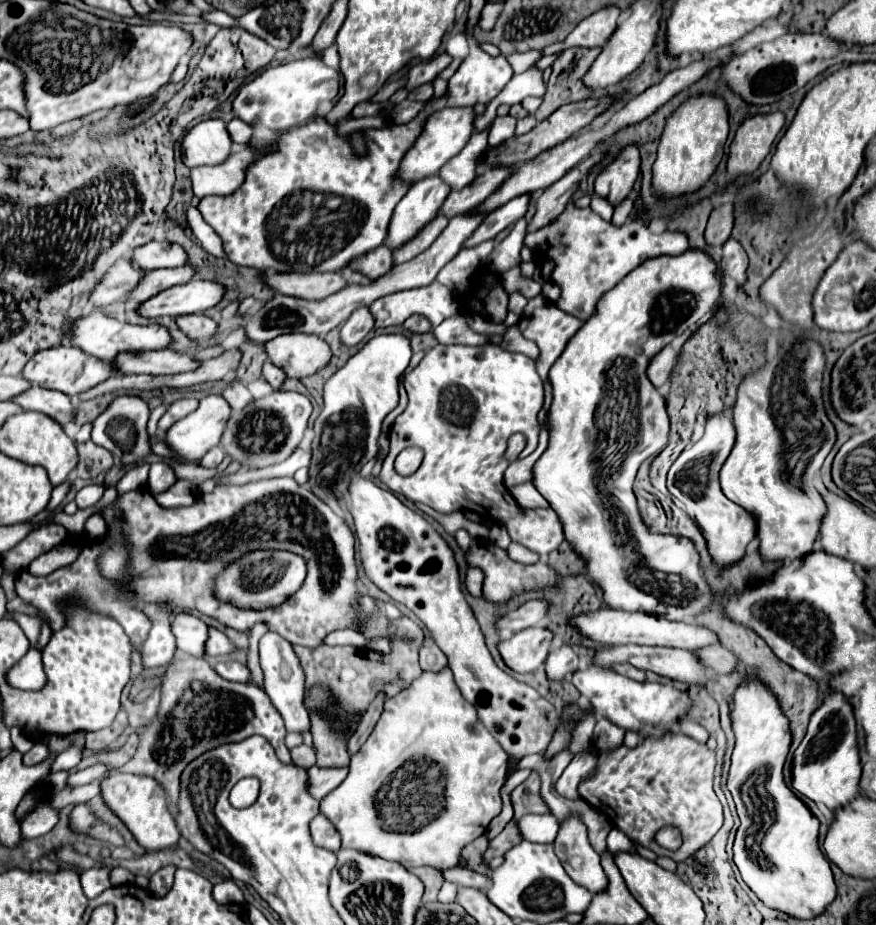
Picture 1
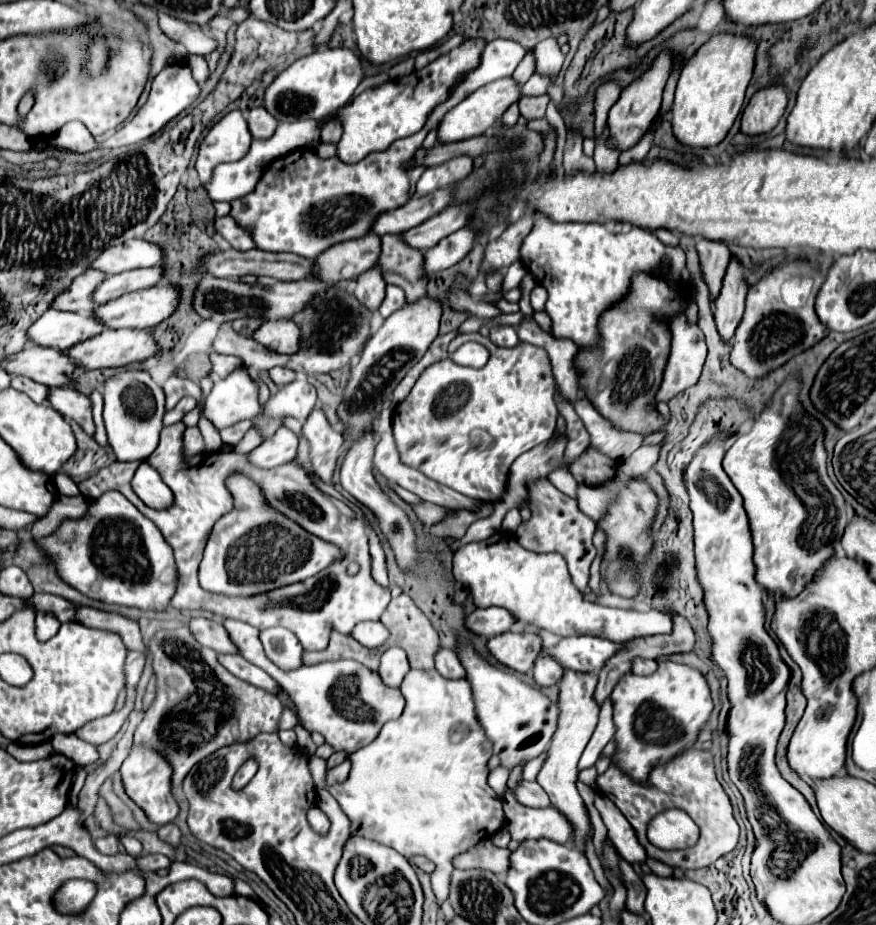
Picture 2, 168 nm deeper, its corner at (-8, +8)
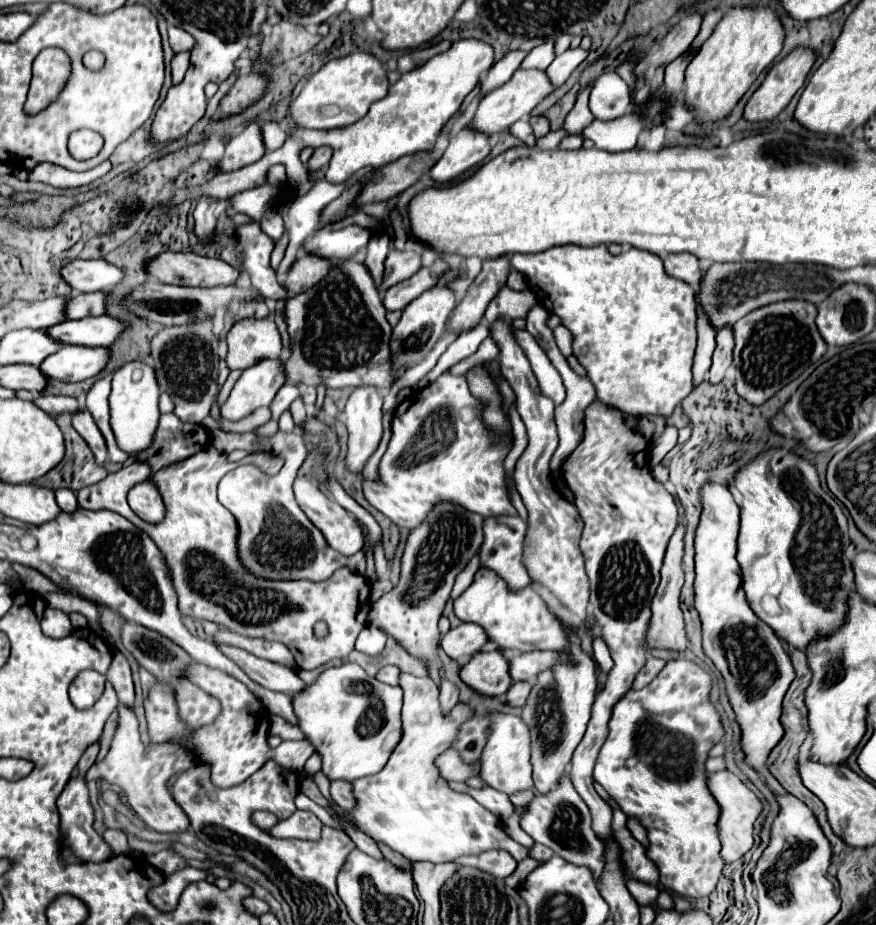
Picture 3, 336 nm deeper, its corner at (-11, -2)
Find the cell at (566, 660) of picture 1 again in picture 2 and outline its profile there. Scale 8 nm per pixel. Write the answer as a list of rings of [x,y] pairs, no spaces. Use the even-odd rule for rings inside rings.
[[[548,658],[534,660],[534,672],[532,680],[536,686],[552,686],[558,684],[558,678],[562,678],[562,668],[556,666],[556,662],[550,662]]]

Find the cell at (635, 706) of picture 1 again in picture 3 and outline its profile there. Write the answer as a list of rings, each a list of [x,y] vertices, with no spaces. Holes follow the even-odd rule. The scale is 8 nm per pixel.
[[[671,660],[665,664],[665,668],[659,672],[659,676],[649,684],[645,686],[643,690],[629,690],[615,706],[613,706],[613,714],[611,714],[611,720],[609,720],[609,736],[599,752],[599,760],[597,760],[597,766],[595,766],[595,780],[607,790],[607,794],[611,798],[615,798],[615,802],[621,806],[621,810],[627,814],[627,816],[635,816],[635,818],[641,818],[641,824],[647,828],[649,832],[649,848],[647,848],[647,856],[657,864],[659,872],[661,872],[661,884],[667,888],[667,890],[673,890],[681,896],[689,896],[689,898],[701,898],[701,896],[707,896],[715,890],[715,884],[721,876],[721,870],[723,870],[723,860],[719,856],[719,850],[721,850],[721,844],[719,844],[719,838],[717,838],[717,828],[715,828],[715,822],[717,822],[717,804],[715,800],[711,798],[707,786],[705,786],[705,768],[703,768],[703,762],[707,760],[707,750],[719,742],[721,734],[723,734],[723,726],[721,726],[721,720],[719,720],[719,714],[717,710],[713,708],[711,700],[709,700],[709,692],[711,692],[711,676],[697,664],[689,662],[689,660]]]

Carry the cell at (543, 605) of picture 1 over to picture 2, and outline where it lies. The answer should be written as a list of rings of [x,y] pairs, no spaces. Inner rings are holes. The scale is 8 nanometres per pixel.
[[[478,608],[466,616],[466,628],[476,636],[498,636],[514,626],[514,618],[510,618],[508,610],[500,608]]]

